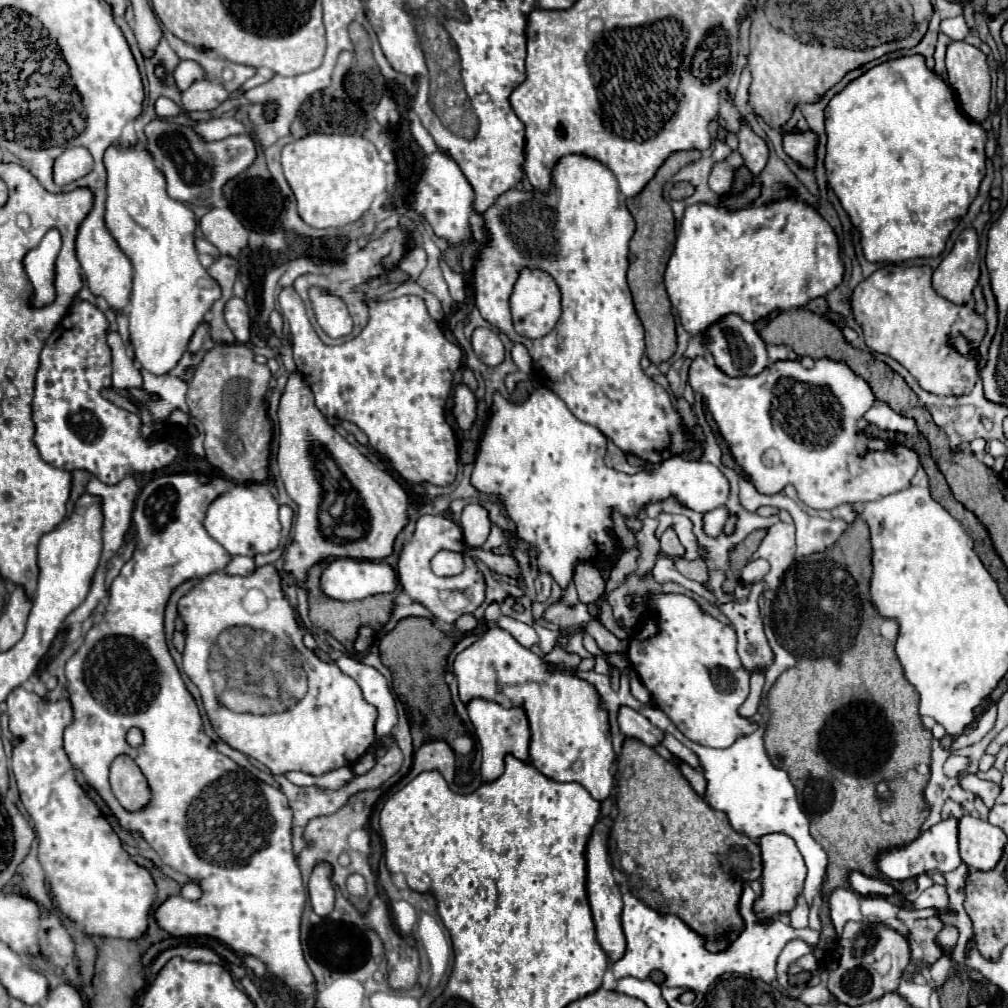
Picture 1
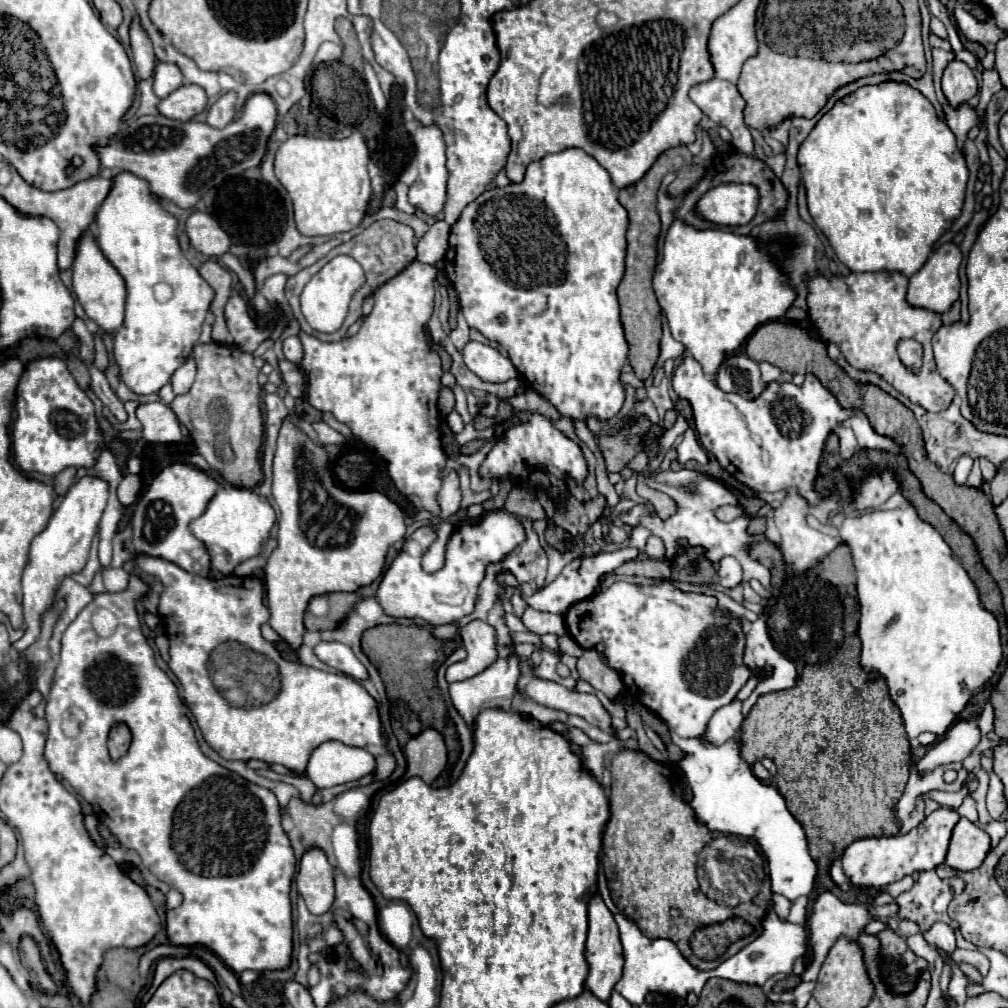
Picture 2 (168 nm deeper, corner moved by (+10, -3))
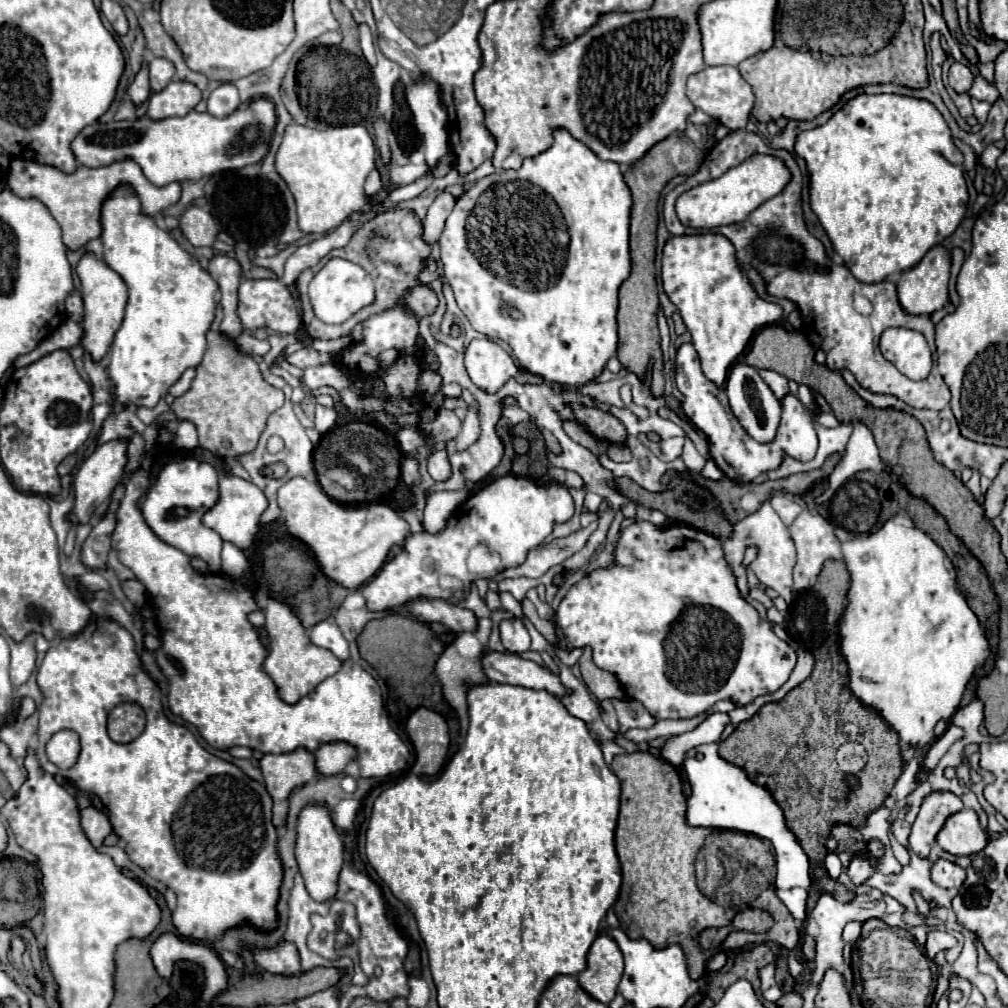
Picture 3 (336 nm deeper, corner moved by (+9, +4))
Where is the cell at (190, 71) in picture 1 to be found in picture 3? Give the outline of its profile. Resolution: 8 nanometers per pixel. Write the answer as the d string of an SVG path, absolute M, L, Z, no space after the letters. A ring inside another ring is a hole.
M152 59L148 65L148 71L150 71L152 93L162 91L174 77L174 65L170 65L170 61L162 61L162 59Z

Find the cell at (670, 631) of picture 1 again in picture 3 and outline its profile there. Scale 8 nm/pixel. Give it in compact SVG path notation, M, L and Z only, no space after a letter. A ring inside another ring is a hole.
M634 521L622 529L614 547L614 563L576 581L556 609L556 621L564 629L568 650L590 645L594 663L610 671L624 693L642 703L658 721L690 719L724 699L750 705L756 697L778 691L796 665L794 647L778 639L770 621L760 619L758 611L740 595L722 541L688 525ZM664 645L674 645L674 683L666 677Z

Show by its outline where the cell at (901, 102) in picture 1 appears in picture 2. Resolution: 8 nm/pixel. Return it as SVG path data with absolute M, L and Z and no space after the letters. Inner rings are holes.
M887 80L881 84L873 84L873 86L863 86L855 92L851 92L849 96L841 98L835 102L835 106L823 114L819 118L819 122L815 124L815 128L811 130L811 134L807 136L807 140L801 144L799 148L799 168L801 168L801 178L807 190L807 204L809 204L809 212L815 220L815 224L823 230L823 234L829 238L837 258L851 270L851 272L879 272L879 270L893 270L893 272L901 272L905 276L915 274L925 260L931 254L933 244L937 242L937 238L951 228L951 224L959 218L961 214L961 206L963 206L963 198L965 198L965 186L967 186L967 178L969 178L969 168L965 162L963 152L957 148L957 140L955 134L951 132L951 128L947 126L947 122L941 122L941 118L937 116L933 104L913 86L909 86L907 82L895 82L895 80Z

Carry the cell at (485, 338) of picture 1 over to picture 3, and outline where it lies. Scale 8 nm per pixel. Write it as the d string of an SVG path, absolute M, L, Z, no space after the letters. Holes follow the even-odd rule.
M474 339L466 347L466 371L472 383L486 393L496 393L518 373L512 357L490 339Z

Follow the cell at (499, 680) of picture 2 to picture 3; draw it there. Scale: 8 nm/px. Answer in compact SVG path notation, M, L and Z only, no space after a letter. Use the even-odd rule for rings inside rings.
M504 619L500 623L500 639L504 647L512 653L524 653L530 649L530 635L522 619Z

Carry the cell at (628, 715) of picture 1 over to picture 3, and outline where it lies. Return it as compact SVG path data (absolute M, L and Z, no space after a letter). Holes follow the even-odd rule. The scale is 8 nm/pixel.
M484 651L480 657L480 665L484 675L496 683L510 683L522 685L528 689L546 689L552 695L562 697L566 689L562 687L558 675L542 669L534 661L526 661L514 653L498 653L498 651Z

